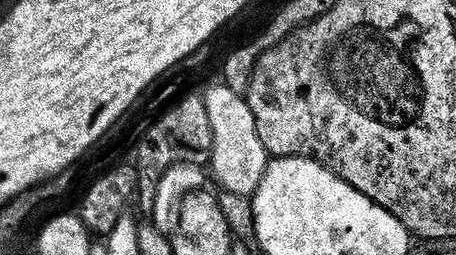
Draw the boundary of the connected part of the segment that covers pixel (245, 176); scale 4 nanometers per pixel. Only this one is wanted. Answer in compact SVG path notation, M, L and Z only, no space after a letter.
M230 89L234 101L222 103L228 107L222 111L208 111L212 126L212 154L210 156L210 171L216 174L218 182L224 186L223 190L230 195L255 196L264 175L268 172L270 156L262 145L262 137L258 137L258 125L254 113L250 109L247 98Z

